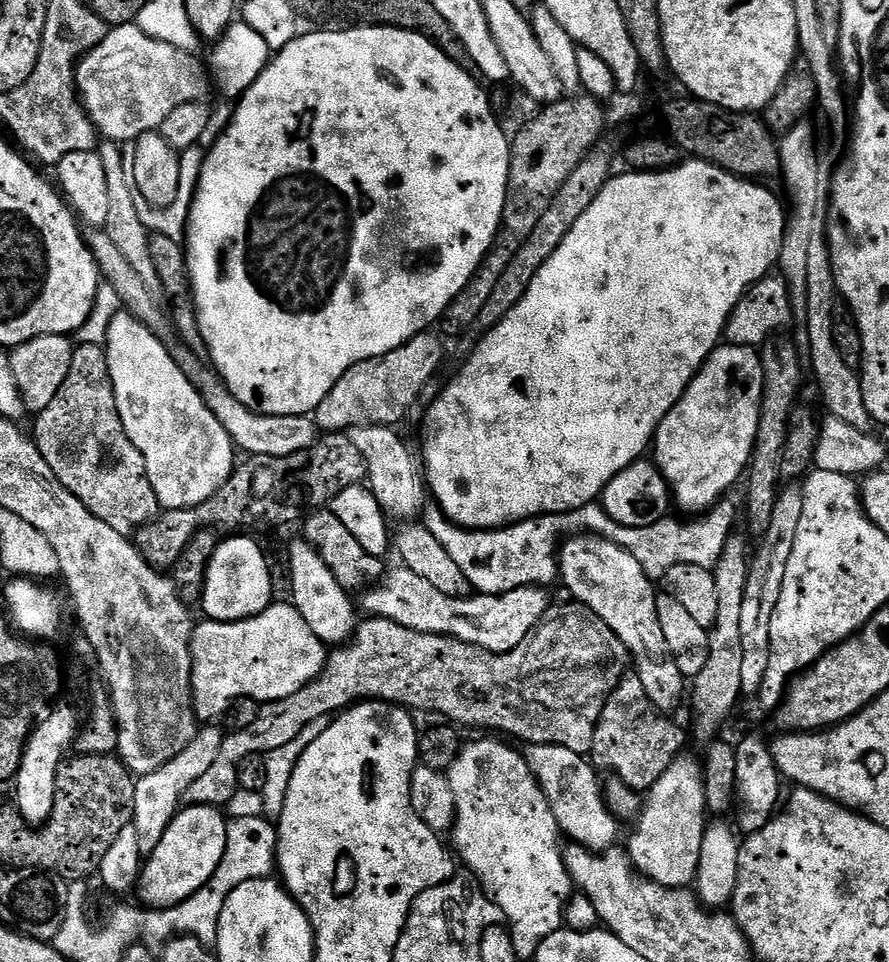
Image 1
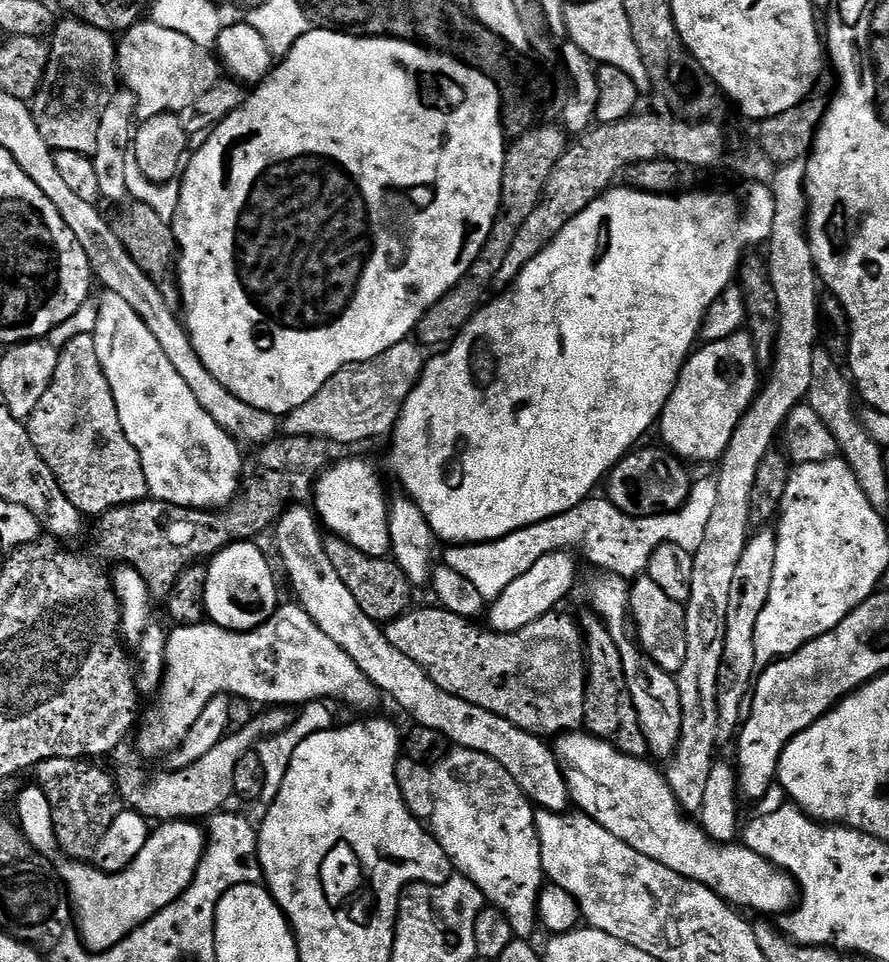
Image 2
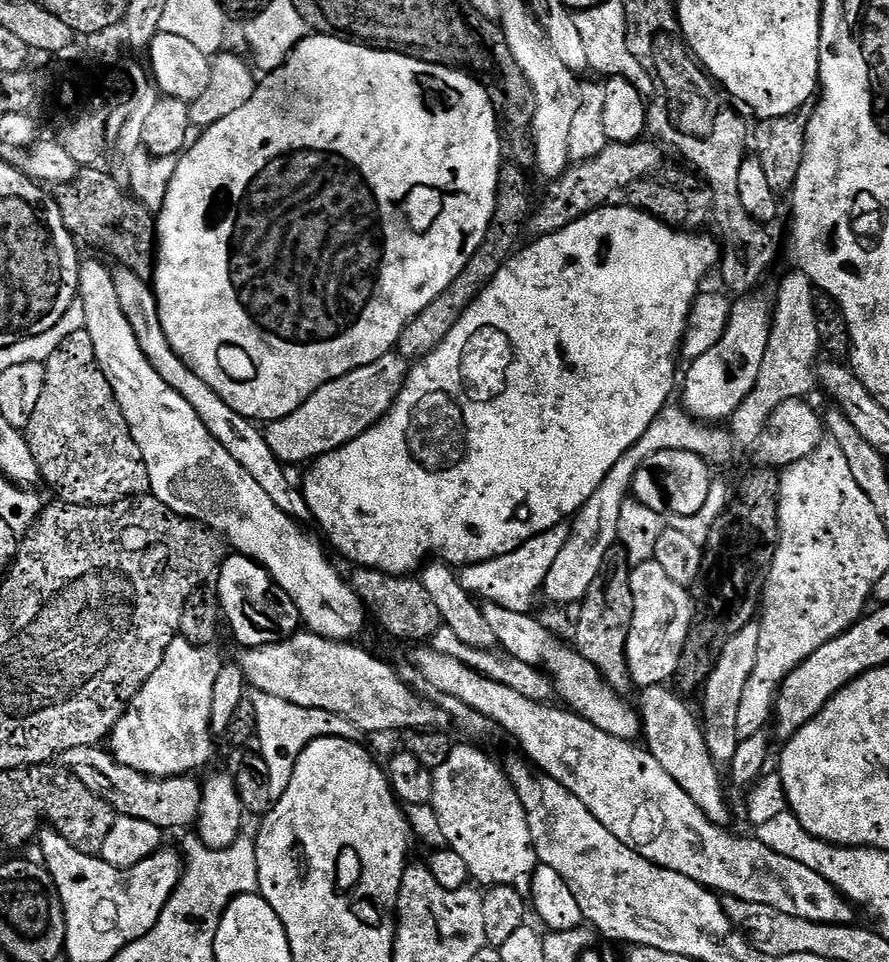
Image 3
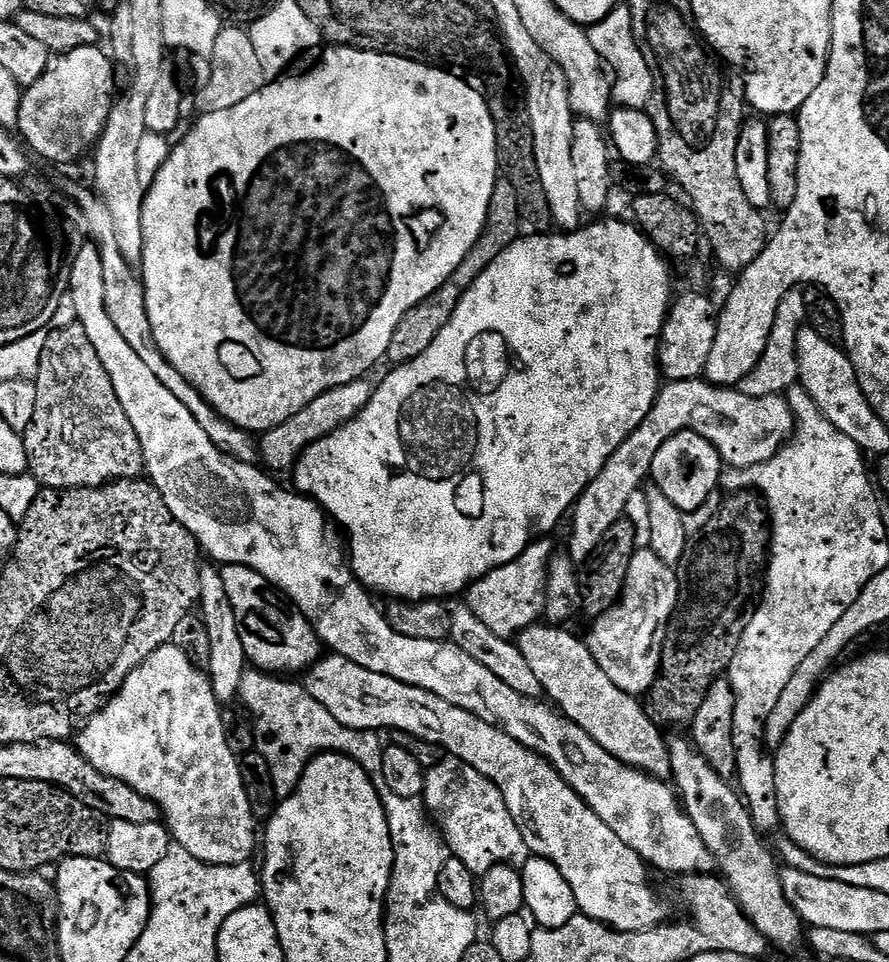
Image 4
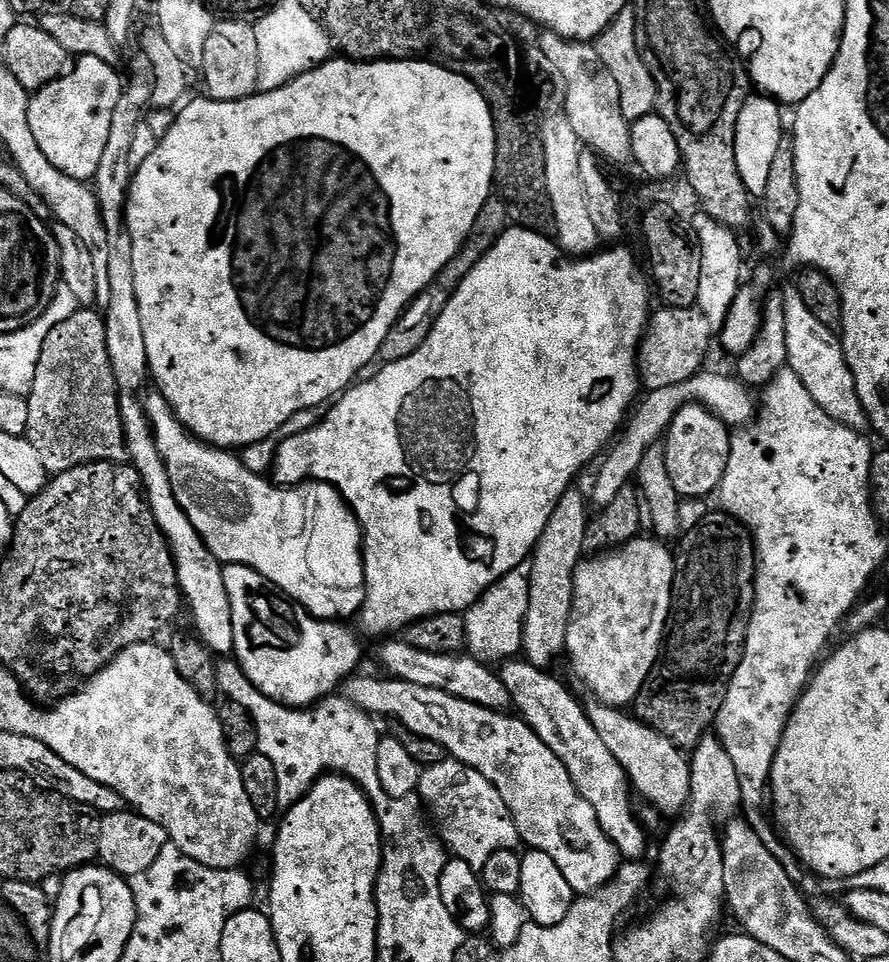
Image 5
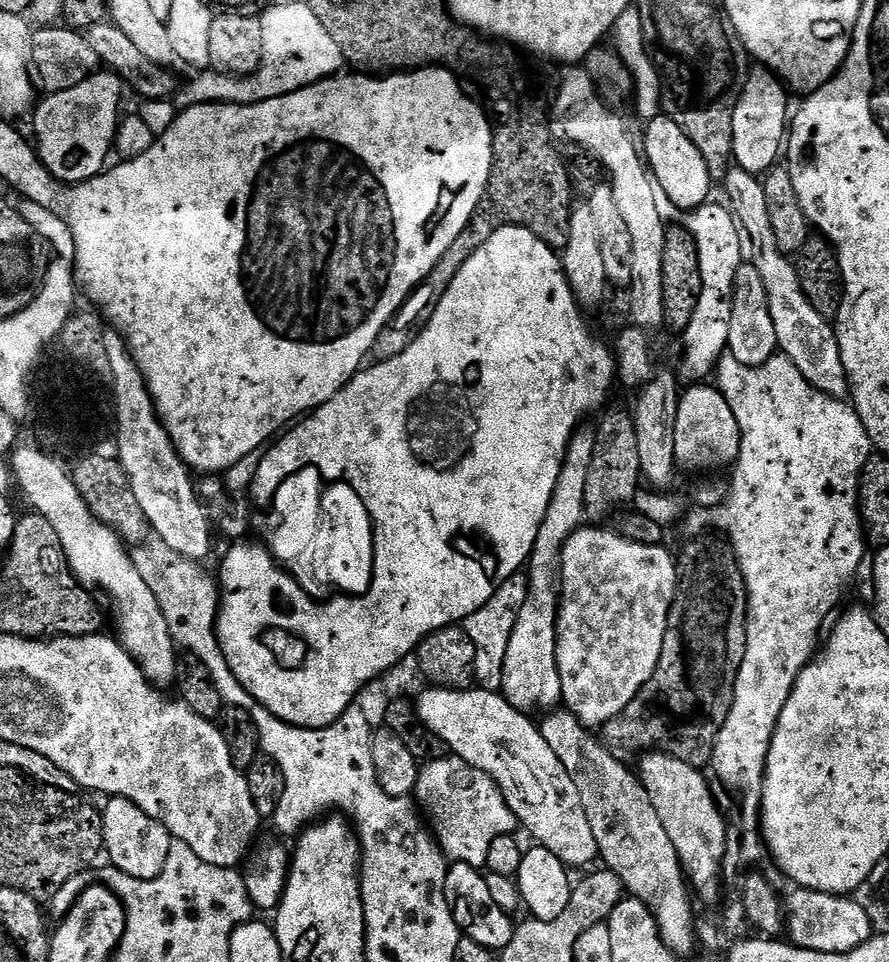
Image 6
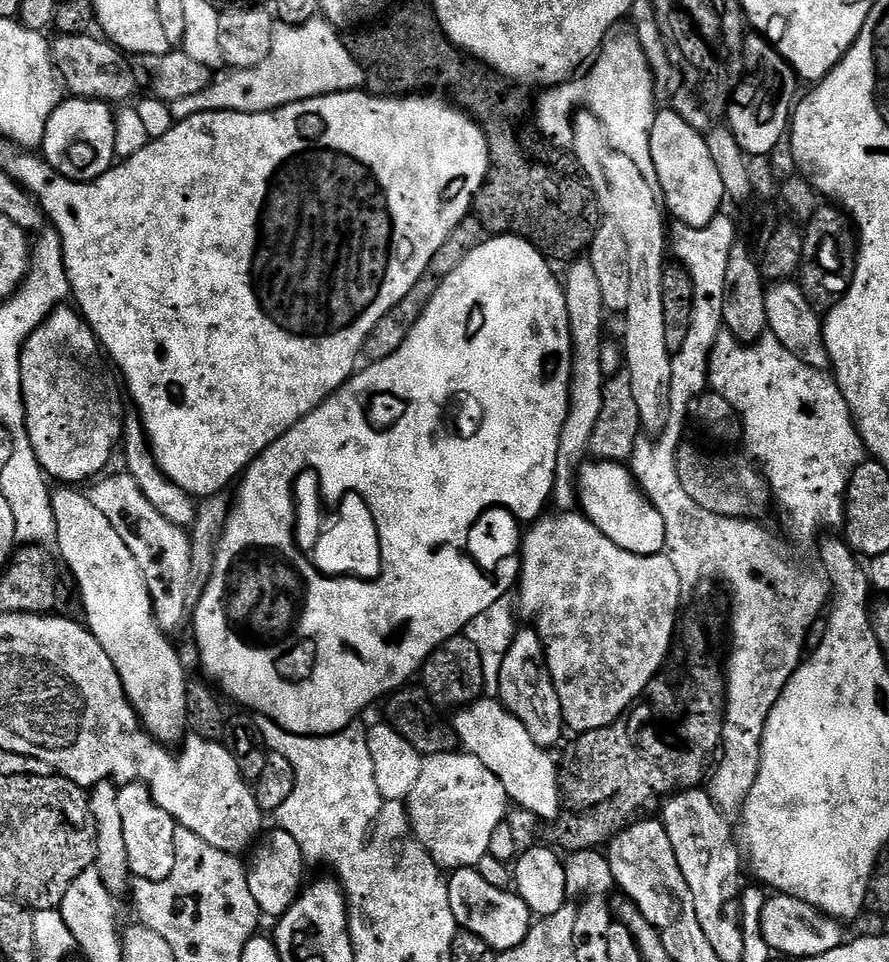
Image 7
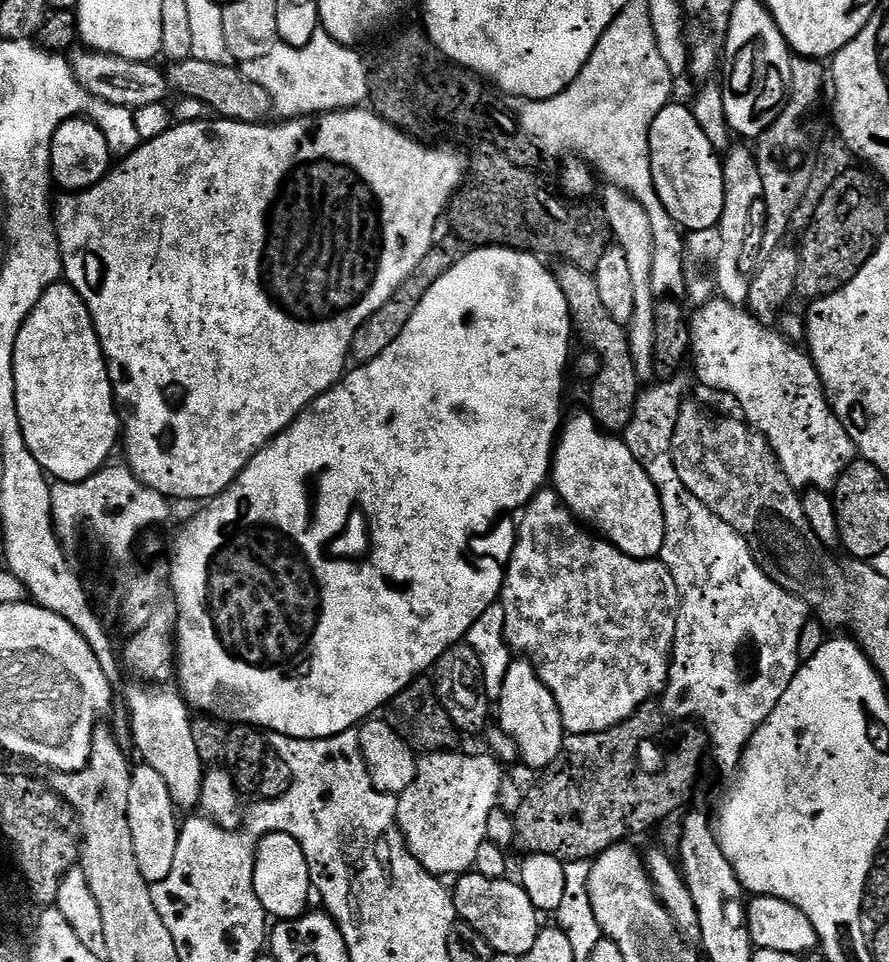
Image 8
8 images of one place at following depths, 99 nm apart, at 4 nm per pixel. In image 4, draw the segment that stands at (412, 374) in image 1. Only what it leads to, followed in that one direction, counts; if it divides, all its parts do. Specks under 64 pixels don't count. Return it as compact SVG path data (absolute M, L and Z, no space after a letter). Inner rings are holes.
M361 378L338 386L334 390L326 390L322 394L318 394L318 398L314 398L314 402L310 402L310 406L298 410L298 414L294 414L294 418L286 418L286 422L282 422L282 426L274 426L269 432L263 433L258 440L258 456L263 467L272 474L284 472L287 468L288 471L295 469L296 459L310 445L326 438L334 430L344 427L346 422L350 422L362 411L366 402L370 402L374 391L373 381L370 381L371 379Z

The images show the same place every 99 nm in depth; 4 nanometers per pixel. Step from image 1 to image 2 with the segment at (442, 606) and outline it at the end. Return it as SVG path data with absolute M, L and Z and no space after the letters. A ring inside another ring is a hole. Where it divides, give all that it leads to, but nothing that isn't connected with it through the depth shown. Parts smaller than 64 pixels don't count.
M561 550L538 558L538 562L526 570L526 574L512 582L498 599L491 601L486 612L486 617L492 623L489 624L491 631L501 634L517 632L535 620L541 620L547 612L557 611L576 584L576 560L572 555L571 551Z

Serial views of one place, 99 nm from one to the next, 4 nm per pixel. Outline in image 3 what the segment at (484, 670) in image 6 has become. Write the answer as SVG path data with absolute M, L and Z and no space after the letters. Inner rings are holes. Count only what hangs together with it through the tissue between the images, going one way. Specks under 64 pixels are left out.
M567 523L554 526L534 538L530 538L518 550L510 554L502 554L493 560L478 562L461 567L458 572L460 585L481 601L497 604L506 610L531 613L532 603L536 596L541 595L546 574L550 574L550 566L554 566L554 558L558 558L559 552L568 537L569 525Z

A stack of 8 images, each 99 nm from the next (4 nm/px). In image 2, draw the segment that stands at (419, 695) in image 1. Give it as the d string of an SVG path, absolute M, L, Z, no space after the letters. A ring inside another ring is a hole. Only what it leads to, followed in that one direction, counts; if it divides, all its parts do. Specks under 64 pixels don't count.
M439 606L418 608L405 612L397 620L388 621L384 628L384 637L390 642L390 646L394 646L394 650L402 650L402 654L406 654L406 658L414 658L414 662L418 662L418 666L422 666L422 670L426 670L426 674L430 679L438 686L442 686L442 690L446 690L446 694L454 694L474 706L482 706L482 710L490 710L490 714L498 714L510 722L514 722L514 726L518 726L527 732L532 732L541 738L555 738L564 735L566 732L579 732L585 727L584 699L586 698L586 690L588 689L588 664L586 663L584 634L581 625L574 617L567 616L564 610L547 612L541 620L535 620L530 626L526 626L522 630L501 634L491 630L485 630L483 632L476 625L476 622L473 622L471 619L459 616L453 612L447 612L446 609ZM272 706L261 712L264 713L261 716L260 713L253 715L246 727L225 736L222 742L218 742L218 746L214 746L214 750L210 750L210 754L206 754L189 768L170 770L168 774L156 776L153 780L148 780L147 774L140 768L115 769L116 791L120 793L121 801L149 822L200 822L219 813L224 803L234 795L234 770L241 758L253 751L262 738L271 738L287 730L294 719L293 713L288 713L291 711L284 706Z

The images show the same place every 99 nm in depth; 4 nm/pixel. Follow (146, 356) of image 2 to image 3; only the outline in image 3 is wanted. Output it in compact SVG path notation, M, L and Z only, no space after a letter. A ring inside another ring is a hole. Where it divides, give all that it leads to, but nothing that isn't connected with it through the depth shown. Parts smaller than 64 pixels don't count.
M85 259L80 266L80 291L78 298L82 302L82 310L86 310L86 322L84 331L90 334L90 342L94 342L94 354L100 363L100 369L106 374L110 386L114 390L114 398L122 410L122 414L128 423L130 434L134 442L138 442L138 450L142 450L142 458L146 462L146 470L150 474L150 492L157 496L170 510L174 510L179 516L185 516L188 520L194 520L211 528L217 536L223 538L241 556L247 556L255 564L260 564L272 576L272 581L276 583L284 592L285 597L296 607L299 619L307 631L316 636L321 636L327 640L339 640L341 642L352 642L357 638L360 627L366 620L366 609L361 600L356 596L351 583L347 579L340 577L340 572L328 561L328 556L324 553L325 545L319 544L316 540L304 536L304 532L299 523L287 516L226 454L226 450L202 426L202 418L194 414L190 402L178 394L166 382L162 382L162 377L158 375L158 370L150 366L146 354L138 346L138 338L134 338L134 330L130 330L130 322L126 322L126 314L122 314L122 305L118 303L118 294L114 290L113 269L107 268L98 260Z

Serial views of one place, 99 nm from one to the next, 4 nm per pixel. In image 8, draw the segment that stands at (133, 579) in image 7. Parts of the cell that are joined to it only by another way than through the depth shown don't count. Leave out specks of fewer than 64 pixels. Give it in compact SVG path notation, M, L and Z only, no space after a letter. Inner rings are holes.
M144 687L146 688L132 688L128 692L128 712L132 715L132 740L140 751L139 759L154 770L158 770L158 774L162 774L162 778L166 781L166 790L170 790L170 798L176 803L177 809L184 810L192 807L195 809L200 802L206 765L194 743L193 713L184 703L183 695L175 687Z

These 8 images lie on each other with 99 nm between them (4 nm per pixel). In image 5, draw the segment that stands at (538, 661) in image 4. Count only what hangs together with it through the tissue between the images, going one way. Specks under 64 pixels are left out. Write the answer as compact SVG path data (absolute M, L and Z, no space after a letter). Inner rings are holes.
M599 702L593 705L593 708L587 709L588 718L598 732L598 738L606 742L606 750L610 750L618 766L622 766L635 795L639 799L641 796L649 800L662 815L679 817L689 807L692 798L692 765L689 757L665 736L641 724L635 715L628 713L627 716L627 711Z

